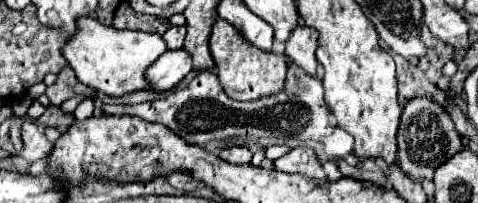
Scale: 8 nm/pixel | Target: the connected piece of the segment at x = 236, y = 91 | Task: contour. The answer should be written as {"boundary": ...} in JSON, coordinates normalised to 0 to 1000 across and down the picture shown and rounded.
{"boundary":[[[452,94],[452,113],[448,113],[444,182],[439,182],[439,261],[456,330],[460,419],[473,448],[473,468],[485,488],[527,498],[527,488],[586,458],[594,438],[598,360],[603,360],[598,271],[536,241],[523,202],[515,202],[506,182],[502,153],[490,143],[490,123],[481,123],[469,94]]]}

